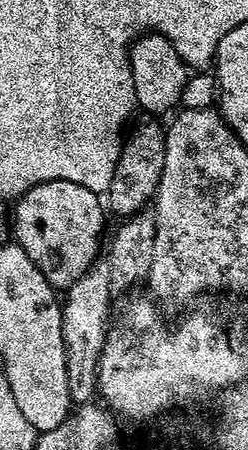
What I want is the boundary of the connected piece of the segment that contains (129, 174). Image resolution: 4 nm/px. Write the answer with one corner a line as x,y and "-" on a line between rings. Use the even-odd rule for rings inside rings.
143,112
138,116
130,123
124,135
121,154
117,160
117,170
113,170
113,182
109,182
105,193
106,207
110,211
112,208
119,218
132,216
146,209
159,190
160,178
165,166
164,125
162,122
160,124
158,121
160,119
152,113

